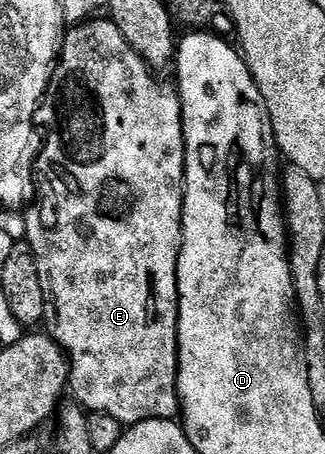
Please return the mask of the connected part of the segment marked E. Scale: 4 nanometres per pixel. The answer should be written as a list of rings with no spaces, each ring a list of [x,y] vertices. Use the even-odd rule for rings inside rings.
[[[92,18],[87,22],[77,23],[67,29],[62,40],[62,51],[58,57],[59,63],[55,65],[52,73],[52,82],[48,85],[46,104],[52,107],[52,113],[48,116],[48,137],[44,140],[44,149],[40,152],[40,161],[37,159],[34,164],[34,179],[38,185],[38,199],[27,209],[24,221],[28,235],[27,242],[32,245],[34,255],[39,260],[39,268],[46,281],[47,295],[50,297],[51,307],[56,307],[56,317],[49,319],[46,324],[47,331],[52,339],[63,348],[65,355],[71,361],[71,383],[70,392],[74,394],[75,403],[81,404],[89,413],[101,412],[110,414],[121,426],[141,424],[144,420],[176,420],[181,415],[180,396],[176,393],[176,375],[180,373],[180,347],[178,346],[178,318],[180,317],[180,295],[178,294],[178,258],[180,257],[180,239],[184,229],[184,119],[182,118],[182,106],[180,105],[180,93],[175,87],[163,88],[159,84],[148,63],[138,55],[136,51],[122,38],[122,30],[112,23],[111,19]]]

